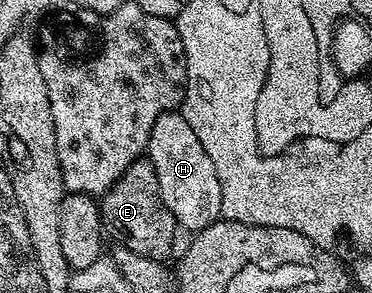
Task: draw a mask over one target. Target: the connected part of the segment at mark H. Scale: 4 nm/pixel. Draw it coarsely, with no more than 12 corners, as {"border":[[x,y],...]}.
{"border":[[182,112],[153,123],[145,157],[176,226],[220,220],[223,188]]}

